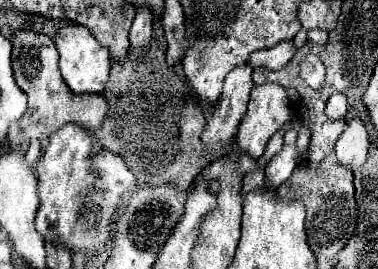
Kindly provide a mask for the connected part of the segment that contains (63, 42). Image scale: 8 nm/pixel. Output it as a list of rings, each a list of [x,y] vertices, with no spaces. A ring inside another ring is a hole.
[[[70,24],[62,26],[54,38],[56,48],[60,52],[60,72],[66,84],[74,94],[102,94],[106,82],[108,82],[108,72],[112,66],[108,48],[104,48],[86,26],[80,24]]]

